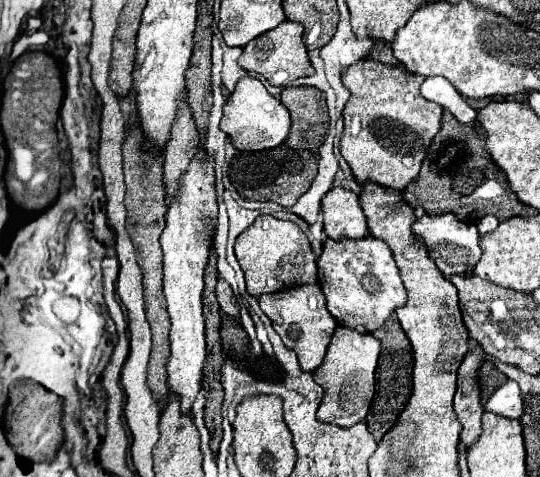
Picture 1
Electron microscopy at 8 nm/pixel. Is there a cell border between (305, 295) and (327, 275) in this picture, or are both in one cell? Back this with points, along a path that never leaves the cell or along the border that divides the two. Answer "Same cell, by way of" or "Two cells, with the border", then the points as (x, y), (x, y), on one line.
Two cells, with the border (317, 283), (324, 293), (328, 312), (336, 319), (339, 325)

